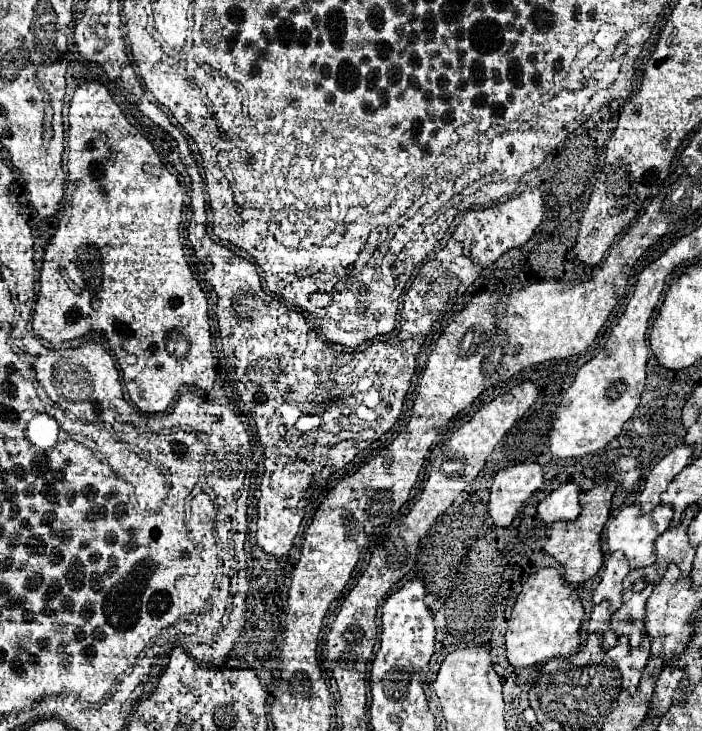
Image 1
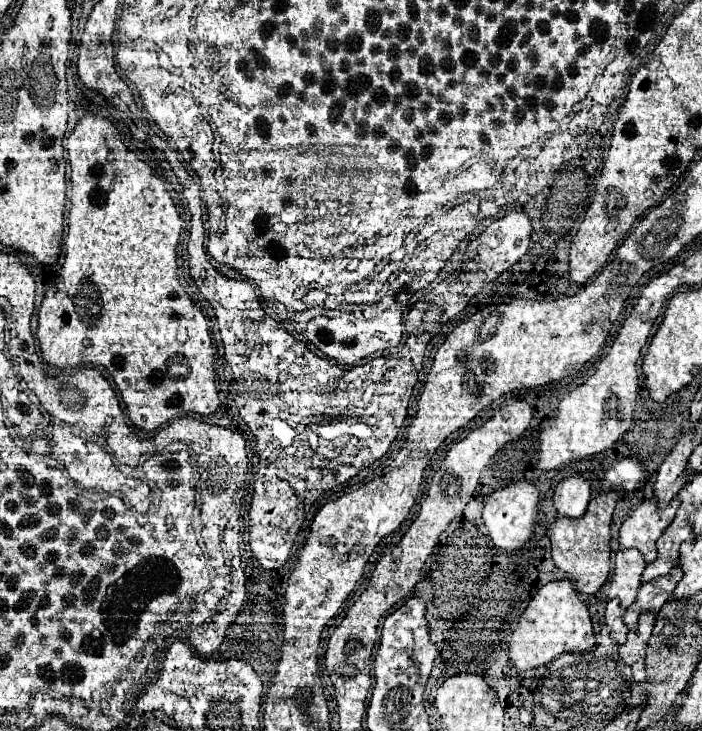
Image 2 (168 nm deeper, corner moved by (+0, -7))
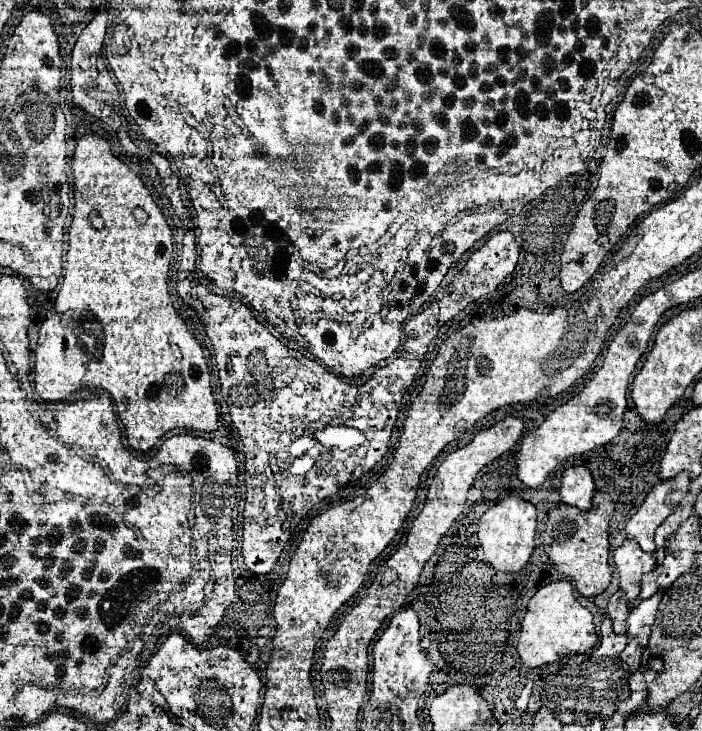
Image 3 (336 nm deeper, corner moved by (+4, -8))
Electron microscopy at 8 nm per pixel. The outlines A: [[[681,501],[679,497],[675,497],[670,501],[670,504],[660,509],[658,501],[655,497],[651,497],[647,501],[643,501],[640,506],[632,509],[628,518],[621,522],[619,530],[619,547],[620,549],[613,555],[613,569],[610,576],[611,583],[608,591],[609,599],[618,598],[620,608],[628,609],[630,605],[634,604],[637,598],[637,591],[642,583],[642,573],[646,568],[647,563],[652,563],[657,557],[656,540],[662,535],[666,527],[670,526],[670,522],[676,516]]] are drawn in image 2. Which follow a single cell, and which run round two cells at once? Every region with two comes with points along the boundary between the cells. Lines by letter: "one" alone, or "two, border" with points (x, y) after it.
A: two, border (620, 548), (635, 548), (646, 563)

